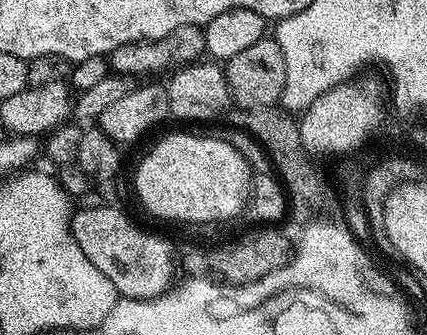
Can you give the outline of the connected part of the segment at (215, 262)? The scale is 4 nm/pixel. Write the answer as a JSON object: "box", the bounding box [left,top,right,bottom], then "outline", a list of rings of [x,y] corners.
{"box":[184,229,290,287],"outline":[[[248,229],[237,243],[224,243],[221,247],[212,247],[207,251],[204,247],[188,247],[184,251],[184,267],[194,279],[206,279],[209,283],[219,283],[226,287],[241,287],[247,283],[258,283],[267,280],[273,273],[279,272],[290,262],[288,239],[280,229]]]}

